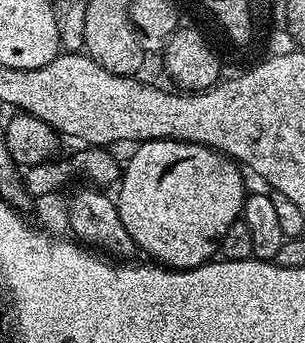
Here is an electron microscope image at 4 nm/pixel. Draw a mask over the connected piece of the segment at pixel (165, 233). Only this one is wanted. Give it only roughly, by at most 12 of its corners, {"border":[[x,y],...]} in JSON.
{"border":[[141,142],[114,201],[137,251],[213,261],[245,171],[219,150]]}

